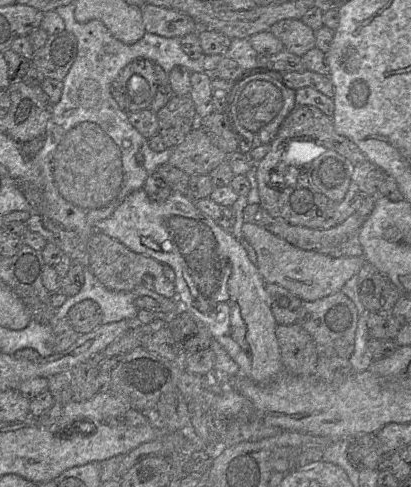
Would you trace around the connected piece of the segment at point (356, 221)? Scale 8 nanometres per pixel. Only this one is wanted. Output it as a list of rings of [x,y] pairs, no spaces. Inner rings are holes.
[[[248,204],[243,210],[244,223],[261,226],[300,249],[316,251],[332,257],[363,256],[363,247],[359,242],[359,232],[365,219],[354,213],[340,224],[329,229],[312,229],[291,225],[282,219],[273,218],[259,204]]]

